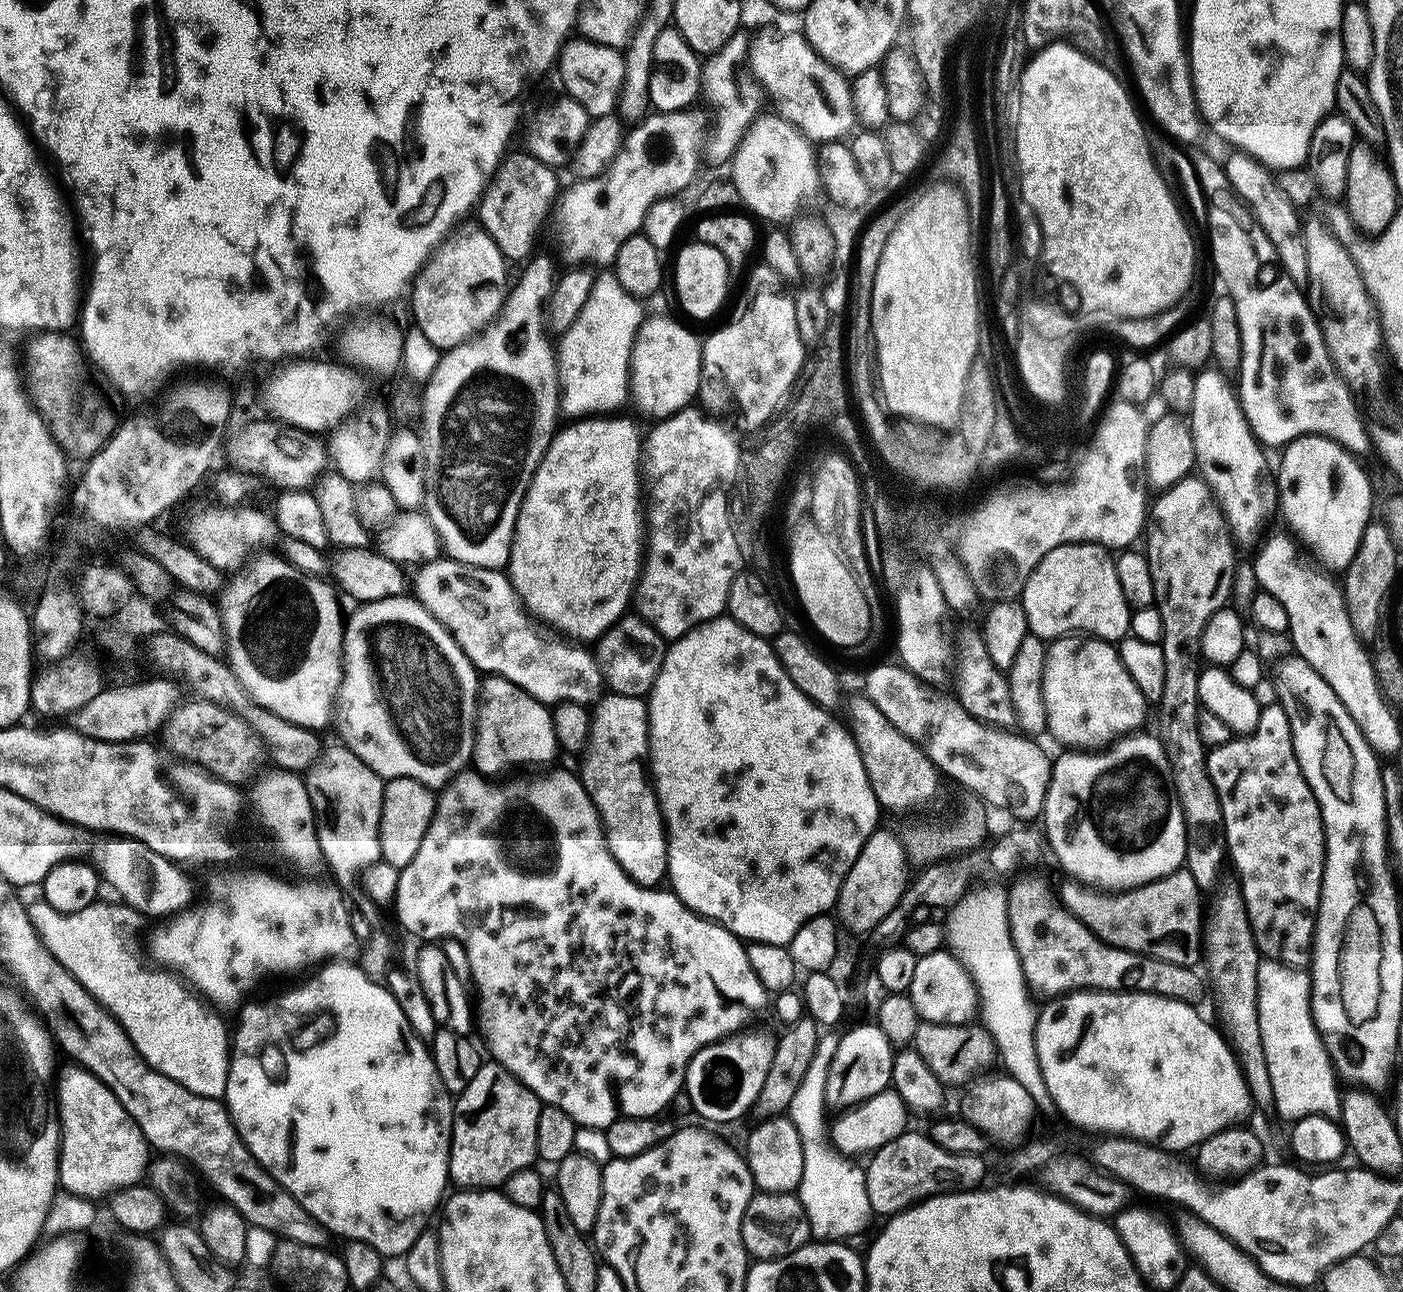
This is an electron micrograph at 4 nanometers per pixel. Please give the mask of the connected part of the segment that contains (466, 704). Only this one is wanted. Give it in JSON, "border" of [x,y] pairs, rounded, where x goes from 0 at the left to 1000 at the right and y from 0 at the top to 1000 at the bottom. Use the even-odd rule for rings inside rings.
{"border":[[[293,461],[273,461],[272,464],[257,467],[247,480],[245,524],[242,526],[238,546],[241,557],[242,554],[244,575],[272,602],[280,604],[289,601],[301,605],[304,610],[316,611],[337,591],[339,563],[335,563],[335,557],[339,557],[341,536],[338,531],[342,531],[343,527],[341,520],[335,519],[341,518],[332,509],[324,494]],[[314,506],[321,512],[321,519],[309,519]],[[328,574],[331,580],[326,580]]]}

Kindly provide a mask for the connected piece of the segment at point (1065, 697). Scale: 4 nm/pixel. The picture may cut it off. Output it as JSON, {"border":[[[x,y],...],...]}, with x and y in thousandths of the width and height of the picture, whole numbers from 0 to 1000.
{"border":[[[770,491],[755,493],[746,499],[747,509],[744,516],[744,546],[747,562],[746,569],[750,569],[761,580],[787,580],[796,573],[809,567],[815,557],[817,543],[814,534],[805,525],[803,515],[798,511],[798,505],[790,496],[783,494],[773,494]]]}

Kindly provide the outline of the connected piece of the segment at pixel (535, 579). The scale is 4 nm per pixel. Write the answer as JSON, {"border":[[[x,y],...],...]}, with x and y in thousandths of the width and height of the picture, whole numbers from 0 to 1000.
{"border":[[[413,324],[406,331],[400,330],[394,337],[389,351],[386,354],[382,365],[379,368],[379,375],[373,383],[372,392],[369,395],[368,409],[365,414],[365,427],[362,430],[361,437],[361,445],[364,447],[365,454],[371,462],[371,468],[375,471],[377,478],[391,483],[400,493],[408,497],[424,497],[428,491],[438,480],[448,473],[449,465],[452,461],[454,449],[456,448],[458,439],[458,390],[456,393],[456,381],[458,384],[458,334],[453,331],[448,325],[436,325],[439,324]]]}

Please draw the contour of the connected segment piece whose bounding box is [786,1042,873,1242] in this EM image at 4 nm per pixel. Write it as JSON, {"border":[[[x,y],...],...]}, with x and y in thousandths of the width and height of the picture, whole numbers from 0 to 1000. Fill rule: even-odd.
{"border":[[[584,807],[584,809],[582,811],[582,815],[580,816],[580,819],[577,822],[577,828],[574,828],[574,834],[572,834],[572,841],[569,841],[569,844],[566,846],[566,850],[563,852],[563,856],[562,857],[562,860],[560,861],[562,867],[566,868],[566,872],[569,875],[569,878],[570,878],[570,883],[572,884],[572,893],[573,894],[573,902],[572,902],[572,912],[570,913],[570,919],[569,920],[569,925],[570,930],[572,930],[572,933],[574,937],[574,940],[576,940],[576,945],[577,946],[577,952],[579,953],[579,957],[581,957],[582,961],[584,961],[602,961],[605,958],[604,957],[610,957],[613,953],[615,952],[616,950],[619,947],[619,941],[621,942],[622,940],[622,934],[620,933],[620,927],[617,924],[617,915],[616,914],[616,908],[617,905],[615,903],[613,904],[610,902],[610,899],[608,899],[604,895],[599,895],[598,892],[596,891],[595,889],[593,888],[592,885],[592,876],[589,872],[589,868],[587,872],[587,861],[589,861],[589,855],[587,853],[588,847],[589,847],[589,831],[590,830],[590,826],[592,825],[592,822],[593,821],[594,812],[592,810],[589,811],[589,807]]]}

